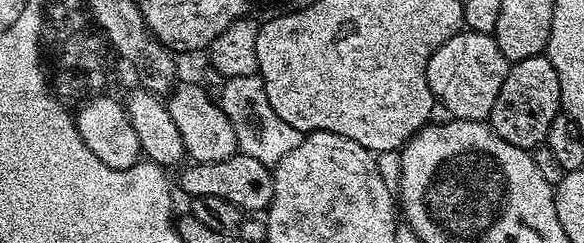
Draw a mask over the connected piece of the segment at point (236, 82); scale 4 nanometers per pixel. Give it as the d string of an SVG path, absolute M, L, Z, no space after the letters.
M257 74L227 78L221 84L220 105L224 116L232 120L232 132L236 132L236 144L241 153L273 168L281 158L288 156L288 152L292 152L292 148L296 148L296 144L302 142L304 135L292 128L292 124L280 120L272 104L268 104L268 92L264 92L264 84Z

